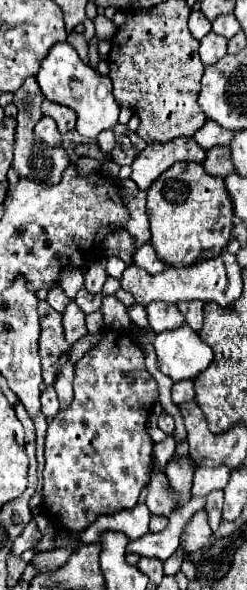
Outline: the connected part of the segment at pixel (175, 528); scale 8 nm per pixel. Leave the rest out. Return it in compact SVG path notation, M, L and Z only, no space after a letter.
M192 497L186 507L180 511L170 513L170 523L164 531L160 533L146 533L140 539L130 539L126 545L128 553L138 553L140 557L158 557L158 559L168 559L178 547L180 547L180 537L182 531L186 529L186 523L194 517L198 509L202 509L206 503L206 497Z

